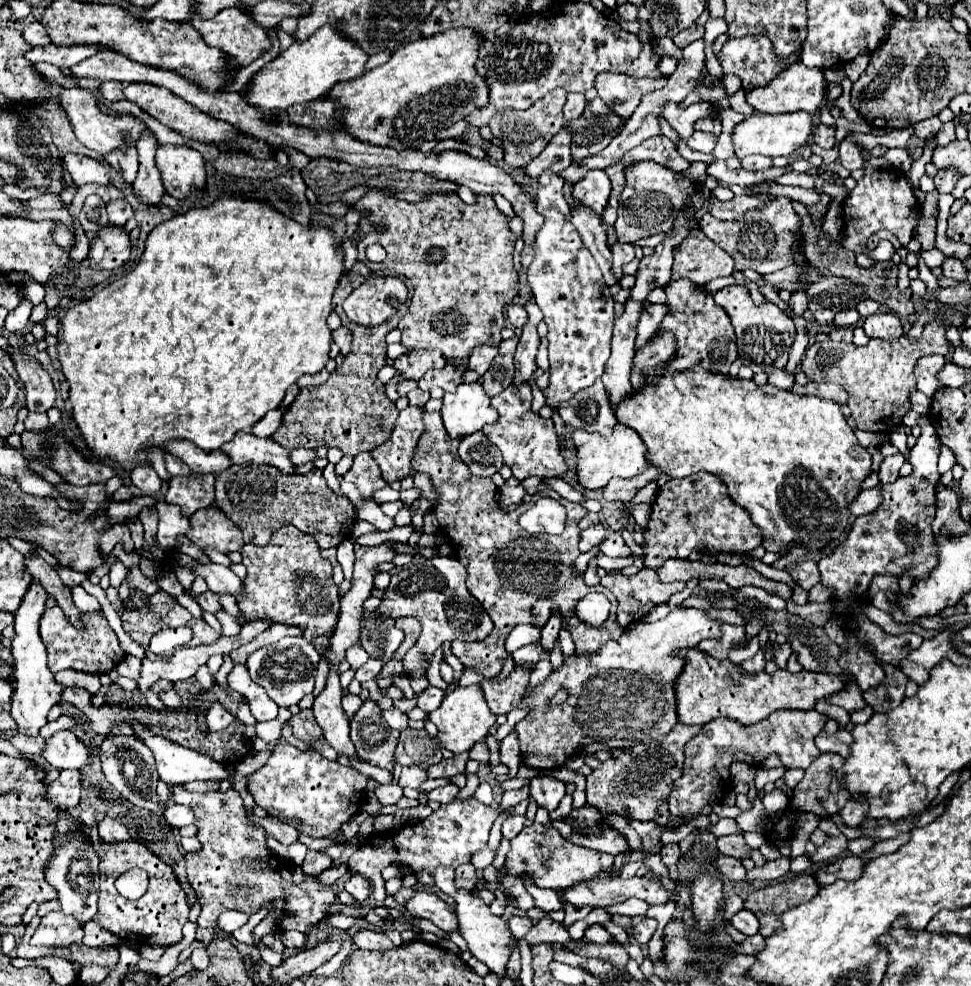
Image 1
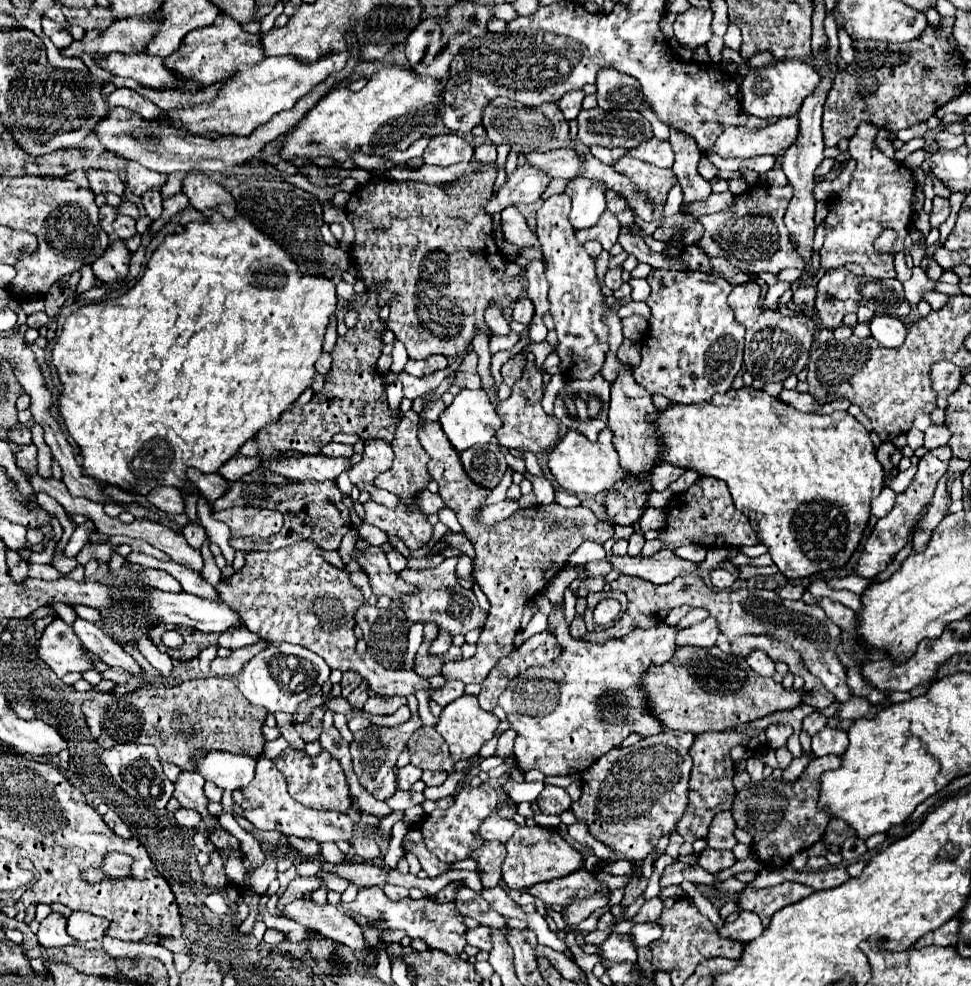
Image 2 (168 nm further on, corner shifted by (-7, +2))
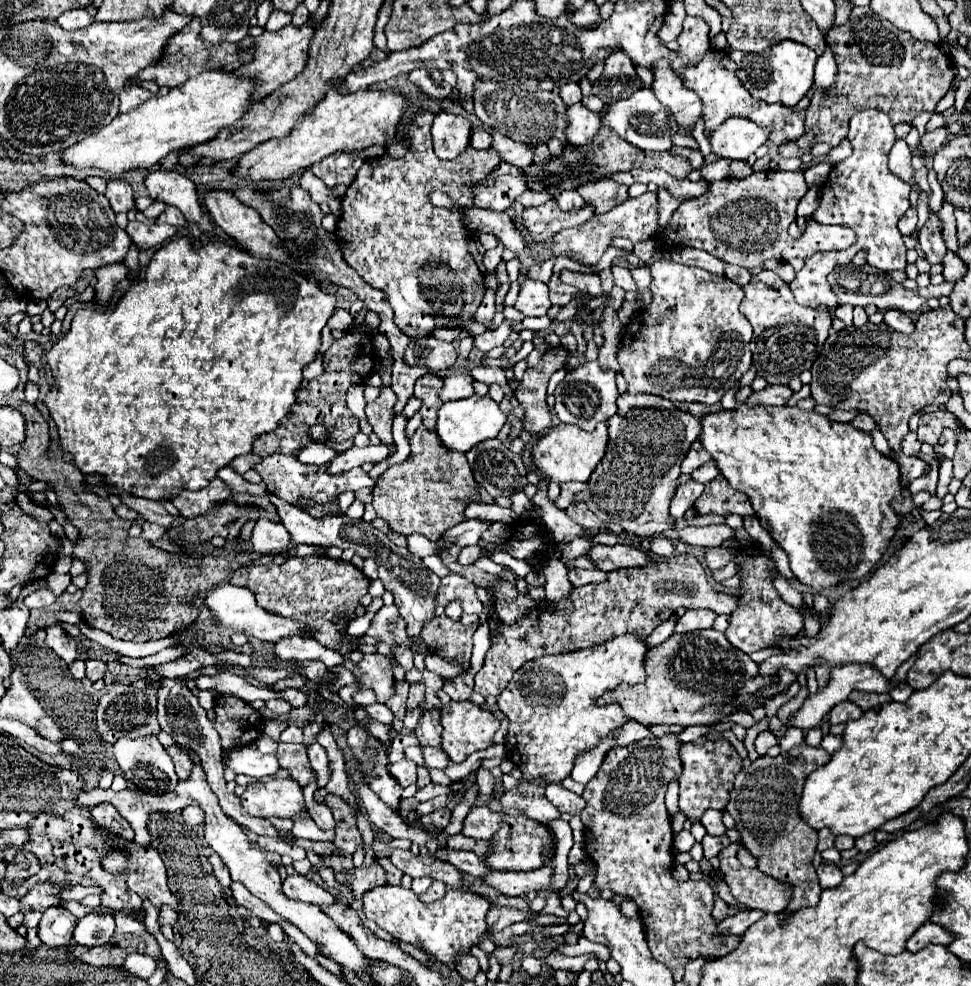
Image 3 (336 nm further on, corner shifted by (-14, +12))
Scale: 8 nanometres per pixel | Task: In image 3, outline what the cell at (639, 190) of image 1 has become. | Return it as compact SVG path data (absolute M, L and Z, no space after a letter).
M601 122L601 128L599 128L599 132L595 134L595 138L591 142L587 142L583 146L571 146L571 148L565 146L561 158L549 158L549 162L543 168L537 166L537 164L525 166L523 174L525 174L525 182L527 182L529 190L533 190L533 192L547 190L555 198L563 190L577 190L579 186L603 180L609 174L640 168L643 170L661 168L661 170L667 170L669 174L681 176L681 178L685 178L693 170L689 166L687 158L679 156L679 154L672 154L670 151L645 152L639 150L639 148L627 144L625 140L621 140L615 132L611 132L609 126L605 126Z

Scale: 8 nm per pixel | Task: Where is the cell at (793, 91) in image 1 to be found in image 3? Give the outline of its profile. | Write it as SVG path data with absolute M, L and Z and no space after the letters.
M783 40L775 44L775 48L767 48L759 54L745 54L745 58L737 64L737 78L749 90L749 94L767 104L787 104L795 106L813 86L813 66L815 52L811 48L803 48L793 40Z

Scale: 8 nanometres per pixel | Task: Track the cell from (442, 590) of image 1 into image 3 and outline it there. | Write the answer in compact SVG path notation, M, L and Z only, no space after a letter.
M459 574L445 576L441 580L441 586L439 586L437 604L447 606L451 600L461 600L463 612L467 612L467 614L479 616L481 610L483 610L483 604L475 594L475 584L469 582L467 578L463 578L463 576L459 576Z

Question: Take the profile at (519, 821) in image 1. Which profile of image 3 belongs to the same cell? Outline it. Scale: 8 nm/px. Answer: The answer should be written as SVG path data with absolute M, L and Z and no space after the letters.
M473 806L463 820L461 834L475 840L489 840L499 830L499 818L503 814L491 812L487 806Z

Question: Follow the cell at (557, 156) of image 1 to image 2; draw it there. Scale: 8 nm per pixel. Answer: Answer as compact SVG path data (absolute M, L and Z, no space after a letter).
M520 166L508 176L502 188L490 198L486 210L488 214L498 214L510 204L530 204L540 200L542 192L550 184L550 176L534 166Z

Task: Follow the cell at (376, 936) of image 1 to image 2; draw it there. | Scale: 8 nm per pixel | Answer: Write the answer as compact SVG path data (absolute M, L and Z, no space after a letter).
M294 900L292 904L288 904L284 908L286 916L294 922L300 922L302 926L308 926L312 930L318 930L320 934L342 942L346 946L350 946L356 952L368 950L370 944L366 942L364 934L362 934L362 926L346 916L342 910L338 910L336 906L318 906L312 900Z

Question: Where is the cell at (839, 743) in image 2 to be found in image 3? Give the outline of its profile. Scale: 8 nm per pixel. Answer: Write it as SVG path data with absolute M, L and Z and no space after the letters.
M833 734L823 736L821 748L825 748L829 754L835 754L835 752L841 748L841 736L833 736Z

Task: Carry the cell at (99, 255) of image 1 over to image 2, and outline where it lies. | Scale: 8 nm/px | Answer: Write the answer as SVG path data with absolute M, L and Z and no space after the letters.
M112 240L108 250L96 258L92 264L92 270L100 282L116 282L120 278L126 278L130 268L132 252L126 248L124 240Z

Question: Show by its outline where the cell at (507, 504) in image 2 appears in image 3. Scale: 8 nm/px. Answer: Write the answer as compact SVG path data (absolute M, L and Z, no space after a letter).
M465 520L457 526L453 526L451 530L447 530L441 540L437 540L437 554L441 554L443 550L451 548L451 546L459 546L459 548L465 548L465 546L475 546L479 542L479 536L491 526L489 524L483 524L481 520Z

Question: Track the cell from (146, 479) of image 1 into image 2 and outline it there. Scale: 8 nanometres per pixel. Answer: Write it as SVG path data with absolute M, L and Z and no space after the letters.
M156 486L154 490L150 490L146 494L148 502L156 508L160 508L162 512L168 514L176 514L176 512L184 512L184 500L180 490L176 490L174 486Z

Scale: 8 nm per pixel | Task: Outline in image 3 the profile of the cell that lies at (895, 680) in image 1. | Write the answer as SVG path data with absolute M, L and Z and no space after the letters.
M849 700L843 702L843 704L837 704L831 712L829 712L829 726L835 726L835 724L845 724L847 720L855 720L863 714L861 708L855 708L855 704L851 704Z

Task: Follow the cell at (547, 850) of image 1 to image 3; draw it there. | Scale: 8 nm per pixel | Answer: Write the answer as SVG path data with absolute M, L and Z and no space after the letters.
M505 814L499 832L495 832L489 842L491 852L481 860L491 870L535 870L545 864L543 848L551 848L551 840L553 836L547 836L547 828L543 828L541 824L533 824L533 820L527 820L525 816Z

